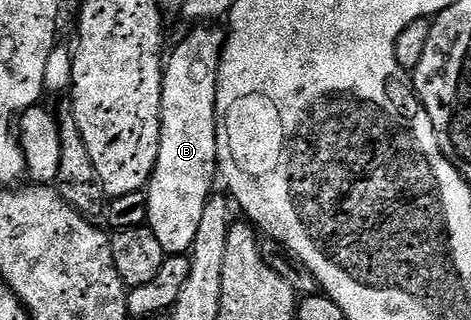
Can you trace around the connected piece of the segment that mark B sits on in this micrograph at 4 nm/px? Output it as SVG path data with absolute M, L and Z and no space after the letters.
M200 24L181 40L176 46L176 51L169 53L166 58L164 67L164 83L162 84L162 104L160 105L160 151L158 152L158 160L156 167L152 173L152 180L146 187L148 195L148 226L154 231L158 242L162 244L162 248L167 255L184 254L191 251L194 240L197 238L199 221L202 220L202 208L206 208L209 198L214 193L212 181L218 178L218 163L216 160L216 89L218 88L218 80L220 79L220 55L224 52L224 44L226 34L223 29L215 30L215 25Z

